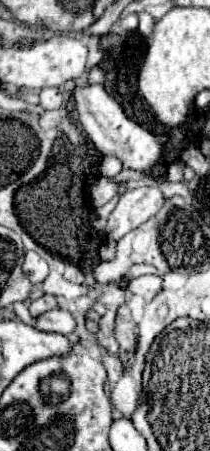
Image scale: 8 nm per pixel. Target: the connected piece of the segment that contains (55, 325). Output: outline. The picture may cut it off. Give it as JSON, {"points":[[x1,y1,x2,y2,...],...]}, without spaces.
{"points":[[55,308,37,318,37,328,45,332,57,332,63,336,73,336,75,332,75,318,71,312]]}

